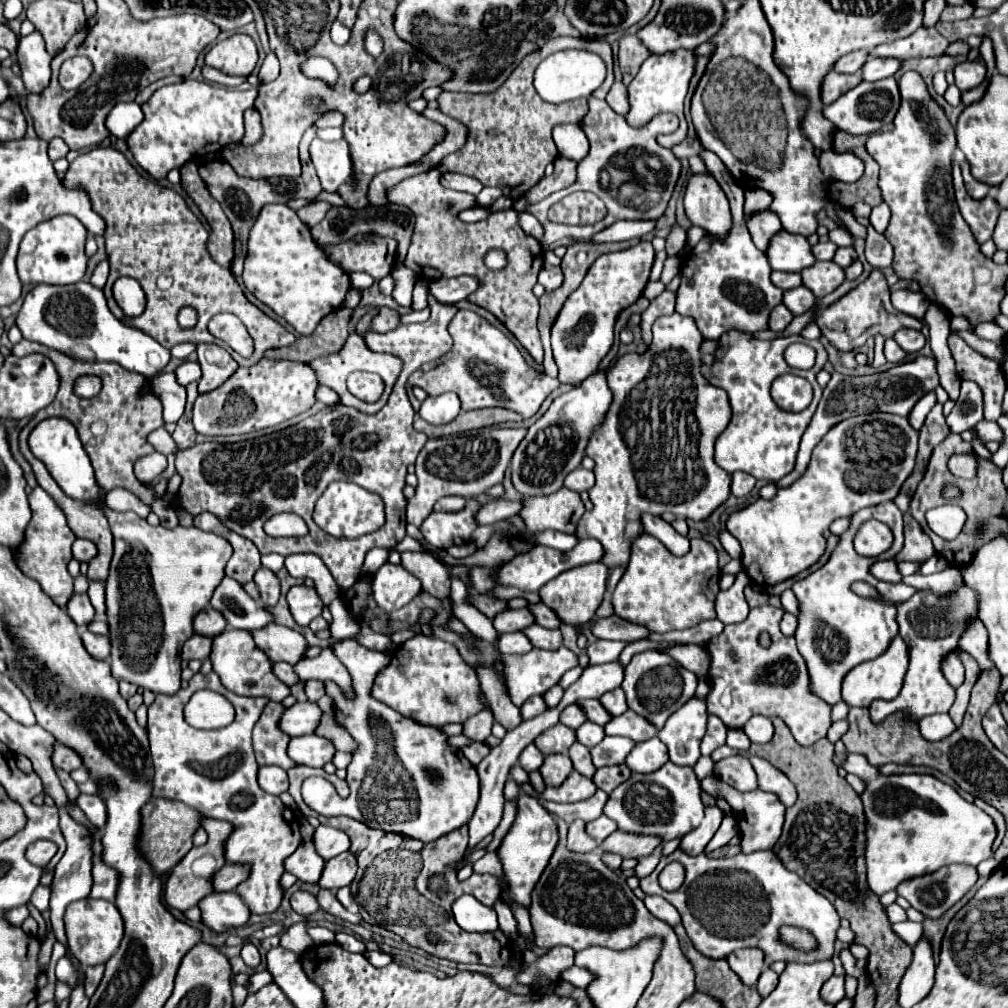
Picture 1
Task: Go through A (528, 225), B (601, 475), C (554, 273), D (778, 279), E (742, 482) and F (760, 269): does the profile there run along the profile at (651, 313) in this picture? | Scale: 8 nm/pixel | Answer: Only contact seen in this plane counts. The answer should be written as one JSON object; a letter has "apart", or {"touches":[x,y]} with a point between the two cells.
{"A":"apart","B":{"touches":[652,325]},"C":"apart","D":"apart","E":"apart","F":{"touches":[675,301]}}

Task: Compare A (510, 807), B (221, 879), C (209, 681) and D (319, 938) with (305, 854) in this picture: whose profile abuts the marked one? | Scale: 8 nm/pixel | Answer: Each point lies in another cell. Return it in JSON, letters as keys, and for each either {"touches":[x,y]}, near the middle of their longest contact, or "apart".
{"A":"apart","B":"apart","C":{"touches":[290,854]},"D":"apart"}

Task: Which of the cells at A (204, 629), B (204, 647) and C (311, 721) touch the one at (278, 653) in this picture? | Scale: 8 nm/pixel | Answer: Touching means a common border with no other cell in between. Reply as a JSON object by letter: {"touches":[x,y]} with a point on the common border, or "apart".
{"A":"apart","B":"apart","C":"apart"}

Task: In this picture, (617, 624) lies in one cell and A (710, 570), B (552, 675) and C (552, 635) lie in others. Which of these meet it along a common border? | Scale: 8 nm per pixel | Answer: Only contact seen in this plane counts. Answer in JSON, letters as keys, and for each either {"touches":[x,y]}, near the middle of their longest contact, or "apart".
{"A":{"touches":[632,622]},"B":"apart","C":"apart"}

